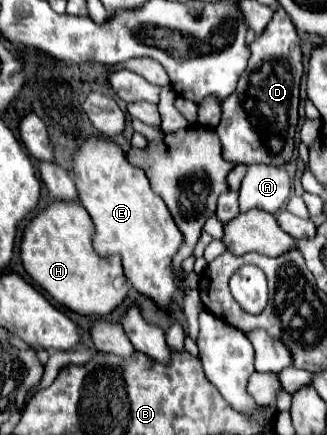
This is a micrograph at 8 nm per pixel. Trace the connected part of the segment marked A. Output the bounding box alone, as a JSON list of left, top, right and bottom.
[240,165,290,213]

